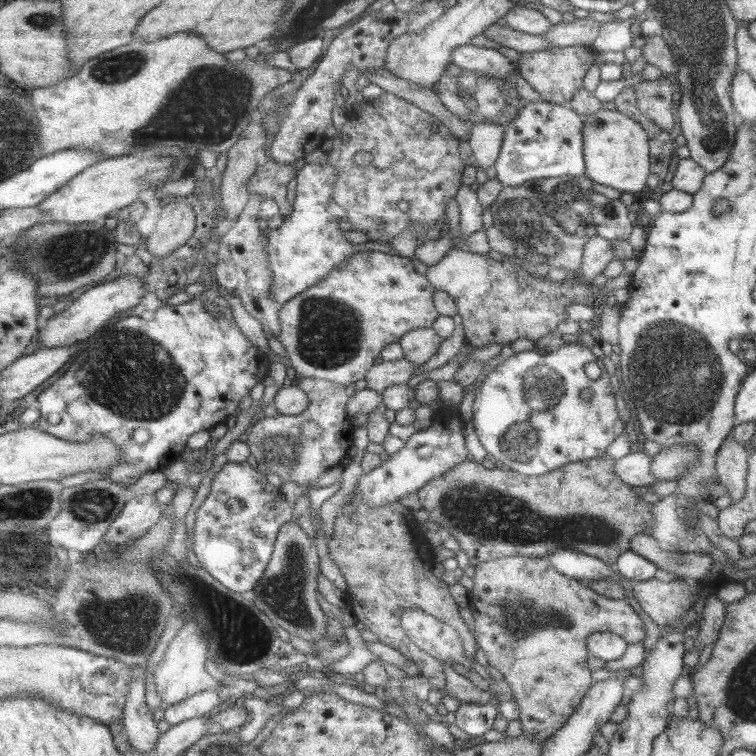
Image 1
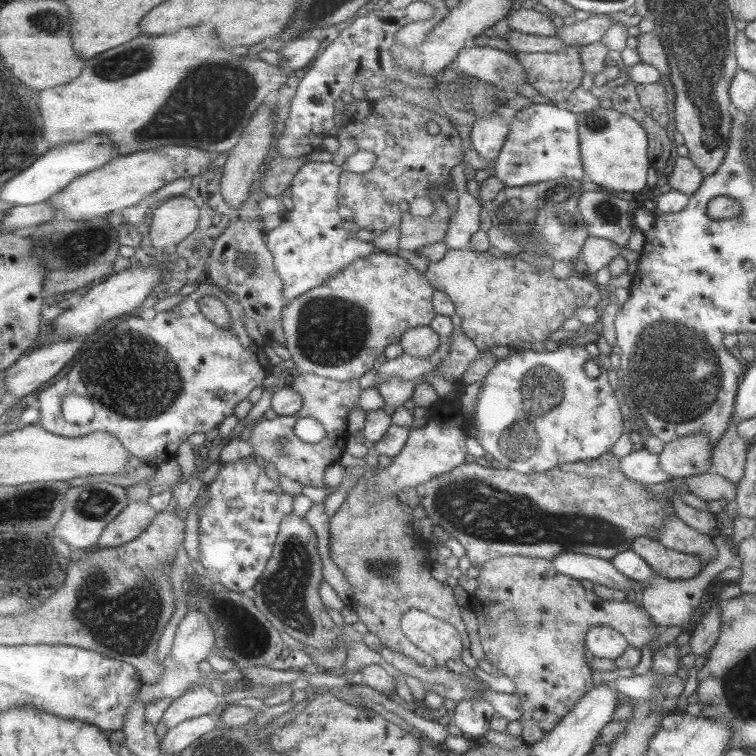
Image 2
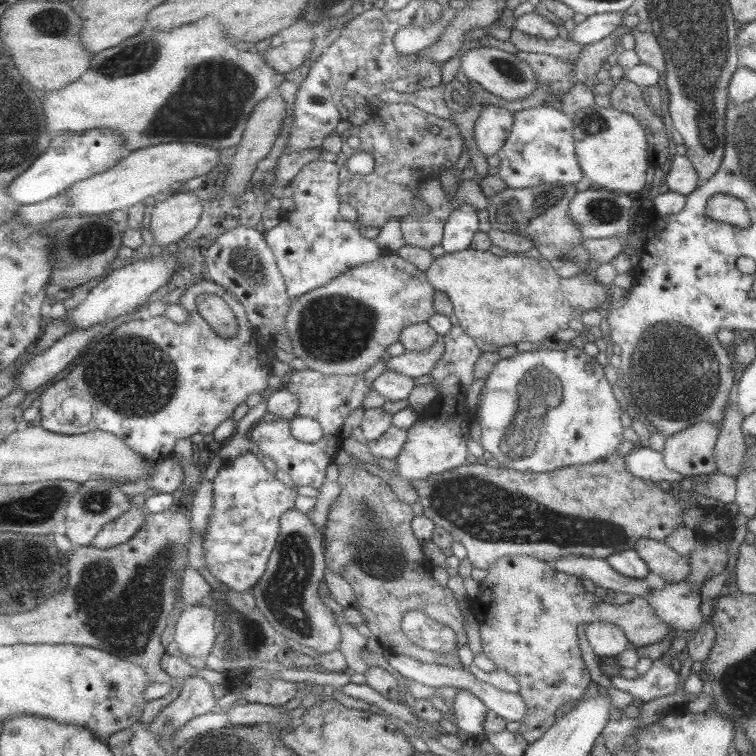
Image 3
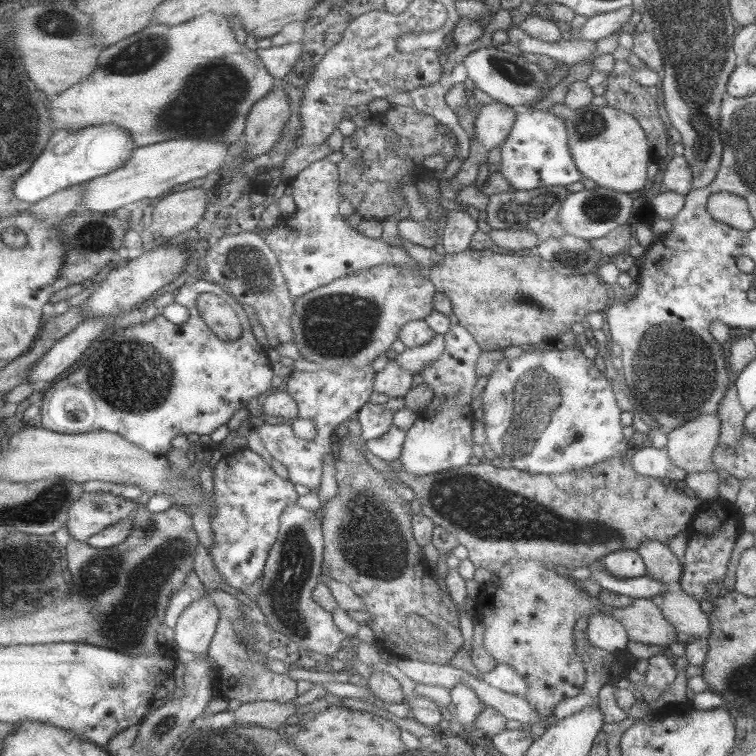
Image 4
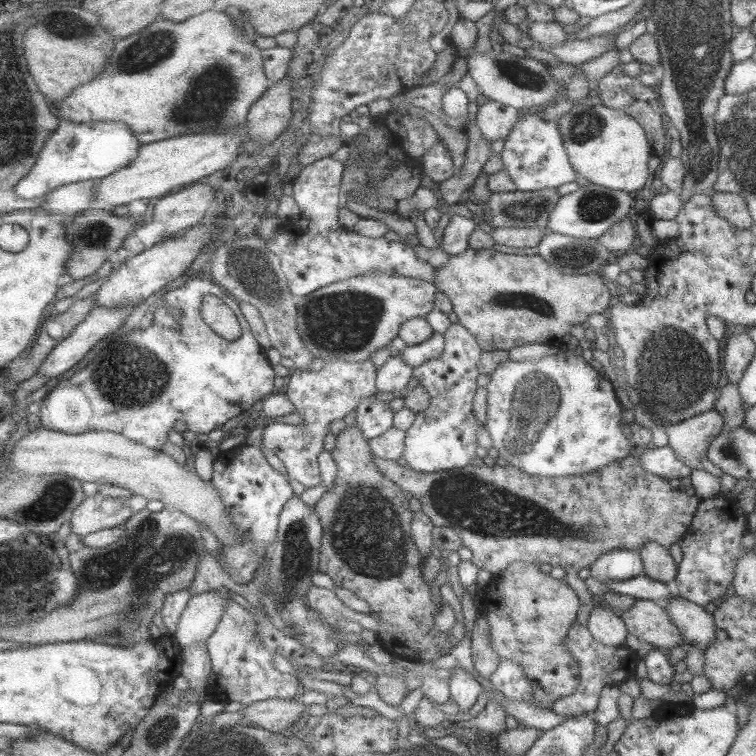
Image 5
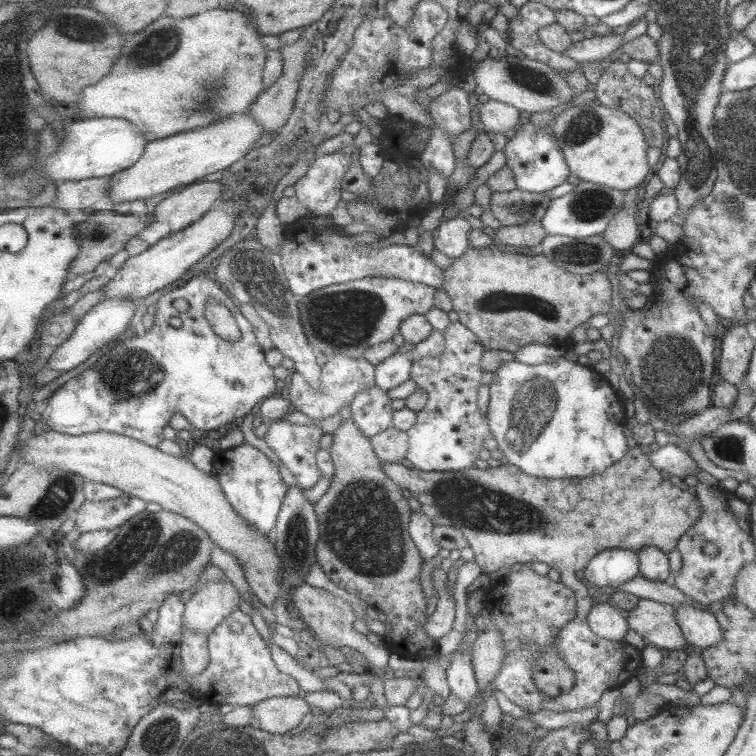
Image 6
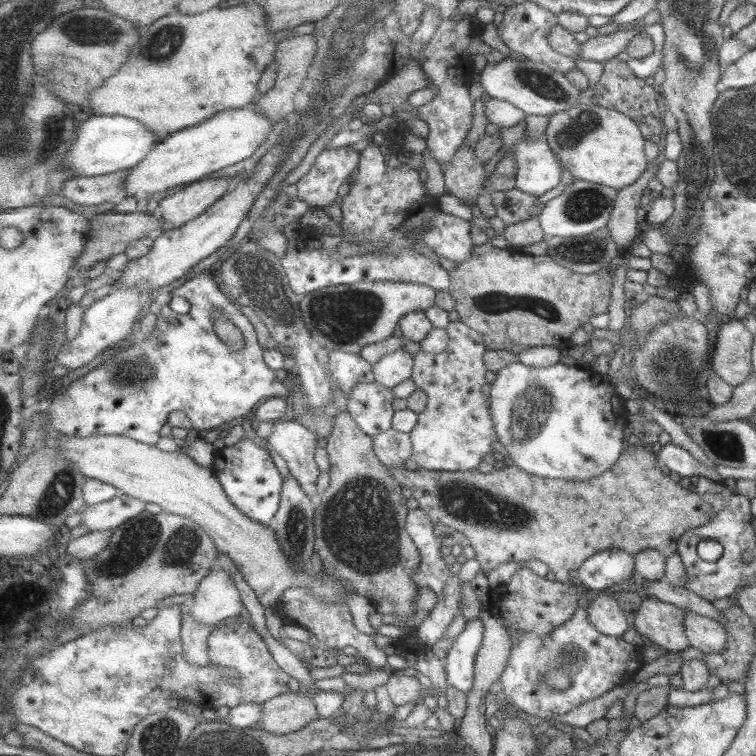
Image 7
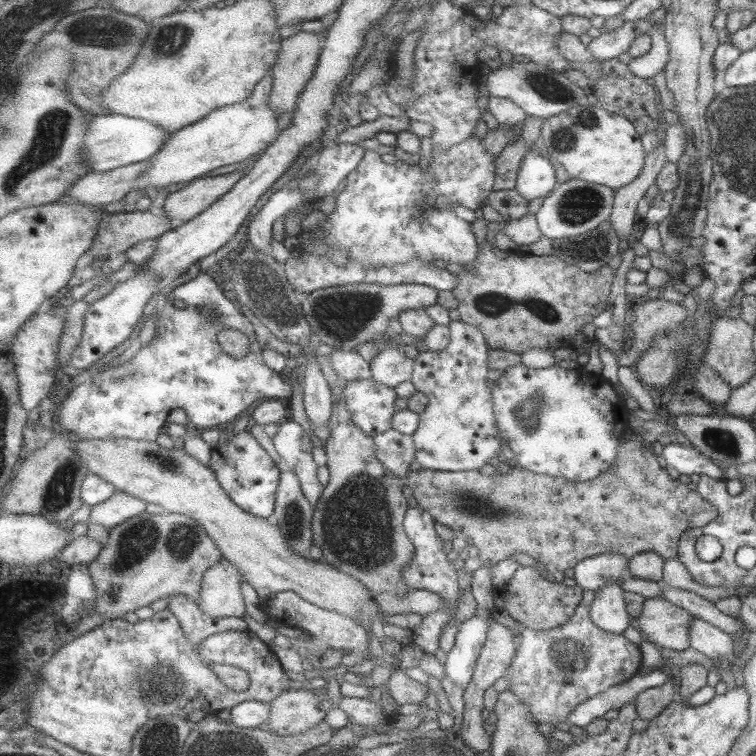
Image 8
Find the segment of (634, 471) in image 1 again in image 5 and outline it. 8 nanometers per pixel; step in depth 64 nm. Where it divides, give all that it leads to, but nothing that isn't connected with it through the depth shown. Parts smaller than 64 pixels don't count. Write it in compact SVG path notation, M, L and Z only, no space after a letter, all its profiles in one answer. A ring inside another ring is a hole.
M670 446L641 449L637 453L640 456L640 466L656 476L665 479L686 478L692 474L692 468L678 460L674 450Z

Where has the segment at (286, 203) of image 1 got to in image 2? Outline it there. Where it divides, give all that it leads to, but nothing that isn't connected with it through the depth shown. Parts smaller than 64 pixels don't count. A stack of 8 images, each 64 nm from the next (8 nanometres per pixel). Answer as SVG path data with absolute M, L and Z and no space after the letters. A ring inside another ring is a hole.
M281 155L276 157L270 165L270 171L266 171L264 175L266 194L284 197L284 192L291 188L296 175L308 161L310 161L308 155L296 158L284 158Z

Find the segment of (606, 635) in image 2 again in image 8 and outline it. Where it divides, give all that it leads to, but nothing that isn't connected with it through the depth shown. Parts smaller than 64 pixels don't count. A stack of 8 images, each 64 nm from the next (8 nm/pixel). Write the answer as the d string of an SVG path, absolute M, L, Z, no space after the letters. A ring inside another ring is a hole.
M622 579L608 582L594 591L591 601L590 618L598 628L614 634L623 634L633 625L626 610L626 591L622 588Z

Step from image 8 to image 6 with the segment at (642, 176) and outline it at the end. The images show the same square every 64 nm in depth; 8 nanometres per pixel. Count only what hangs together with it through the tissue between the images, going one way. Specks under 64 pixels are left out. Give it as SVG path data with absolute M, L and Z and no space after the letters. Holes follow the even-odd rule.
M638 184L636 188L624 191L622 210L614 214L603 233L604 240L619 254L631 252L633 246L638 243L639 223L636 222L635 217L638 210L636 197L640 185L642 186Z

